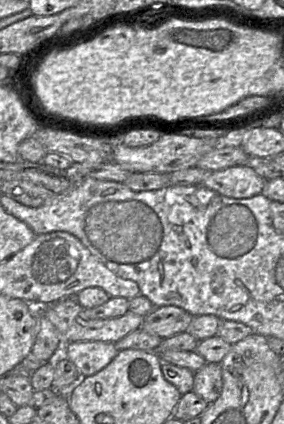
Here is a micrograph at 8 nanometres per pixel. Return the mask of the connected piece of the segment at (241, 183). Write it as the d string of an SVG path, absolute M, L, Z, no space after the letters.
M247 165L212 171L202 186L231 198L250 198L262 192L266 180Z

